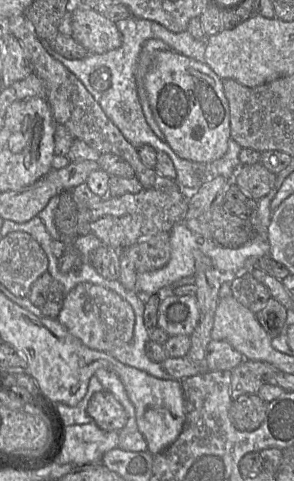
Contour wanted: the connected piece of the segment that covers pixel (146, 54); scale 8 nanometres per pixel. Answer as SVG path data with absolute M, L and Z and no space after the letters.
M152 38L145 41L145 43L141 48L141 52L139 54L139 58L135 70L135 82L136 82L137 94L140 100L140 104L146 122L148 123L148 125L150 126L154 134L164 142L166 142L166 137L164 133L161 131L161 129L159 128L153 116L148 100L148 95L144 85L144 79L147 72L149 71L152 60L157 54L157 52L162 50L168 50L168 49L171 48L167 44L165 44L162 40Z

